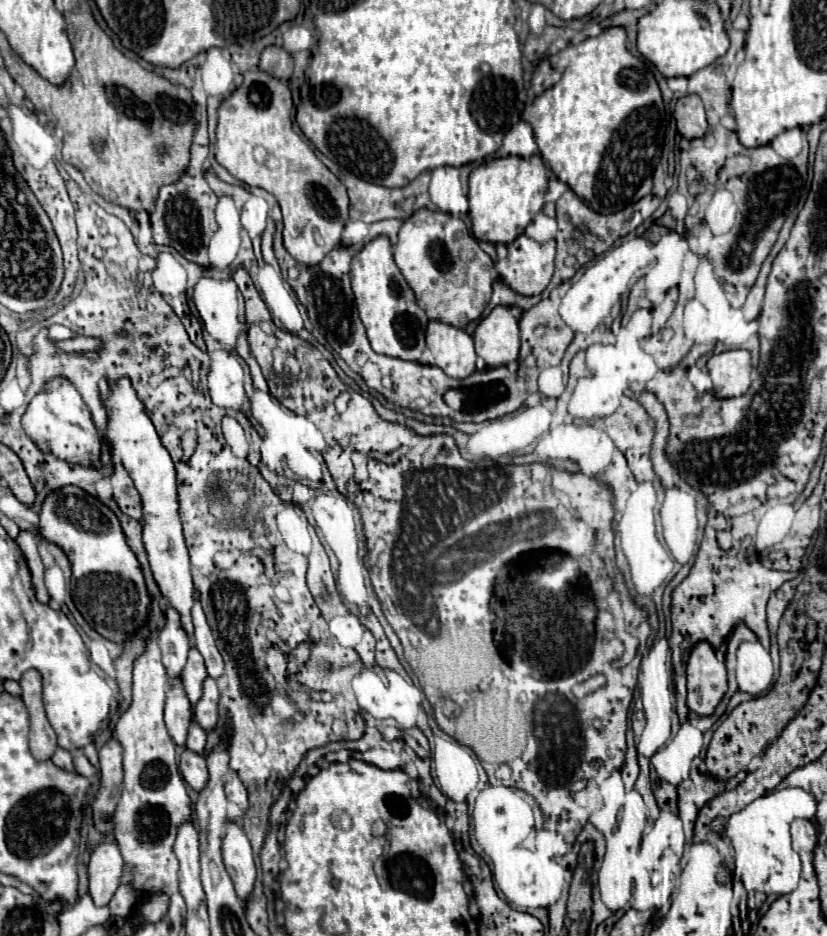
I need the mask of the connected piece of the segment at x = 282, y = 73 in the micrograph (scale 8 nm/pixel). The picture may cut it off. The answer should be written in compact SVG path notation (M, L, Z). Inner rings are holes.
M268 46L262 56L260 56L260 70L268 72L270 76L276 76L278 80L288 82L292 76L292 56L278 48L278 46Z

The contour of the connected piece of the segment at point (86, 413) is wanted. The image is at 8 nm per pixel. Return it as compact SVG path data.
M56 376L50 382L42 386L42 390L30 400L24 416L22 416L22 428L26 436L44 452L52 454L58 460L70 462L70 464L80 464L80 466L90 466L90 468L100 468L100 456L104 448L104 440L100 432L94 426L92 414L74 388L74 384L68 378Z

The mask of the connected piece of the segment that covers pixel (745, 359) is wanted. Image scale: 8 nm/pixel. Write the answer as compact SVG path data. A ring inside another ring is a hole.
M728 350L714 354L708 360L708 372L712 378L712 390L718 398L742 396L750 386L750 352L748 350Z

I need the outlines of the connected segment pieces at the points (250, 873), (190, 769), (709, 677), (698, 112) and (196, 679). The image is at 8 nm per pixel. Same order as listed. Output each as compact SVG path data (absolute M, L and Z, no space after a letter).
M226 822L226 830L222 836L222 860L230 878L234 880L238 896L246 900L256 882L256 864L252 846L242 826L236 822Z
M188 748L180 754L180 772L196 792L200 792L208 782L208 768L204 756L196 756L196 752L188 752Z
M708 642L696 644L692 648L688 662L686 662L686 678L688 678L688 708L694 710L698 716L710 716L722 696L728 690L728 680L726 680L726 666L720 662L714 654L714 648Z
M688 94L676 102L674 118L676 118L678 132L684 138L688 138L688 140L704 138L708 124L706 124L704 104L696 94Z
M190 648L190 654L188 654L188 662L184 666L184 676L182 676L182 682L184 682L184 690L190 698L192 704L196 704L202 696L202 682L206 678L206 668L204 668L204 658L200 656L200 652L196 648Z

